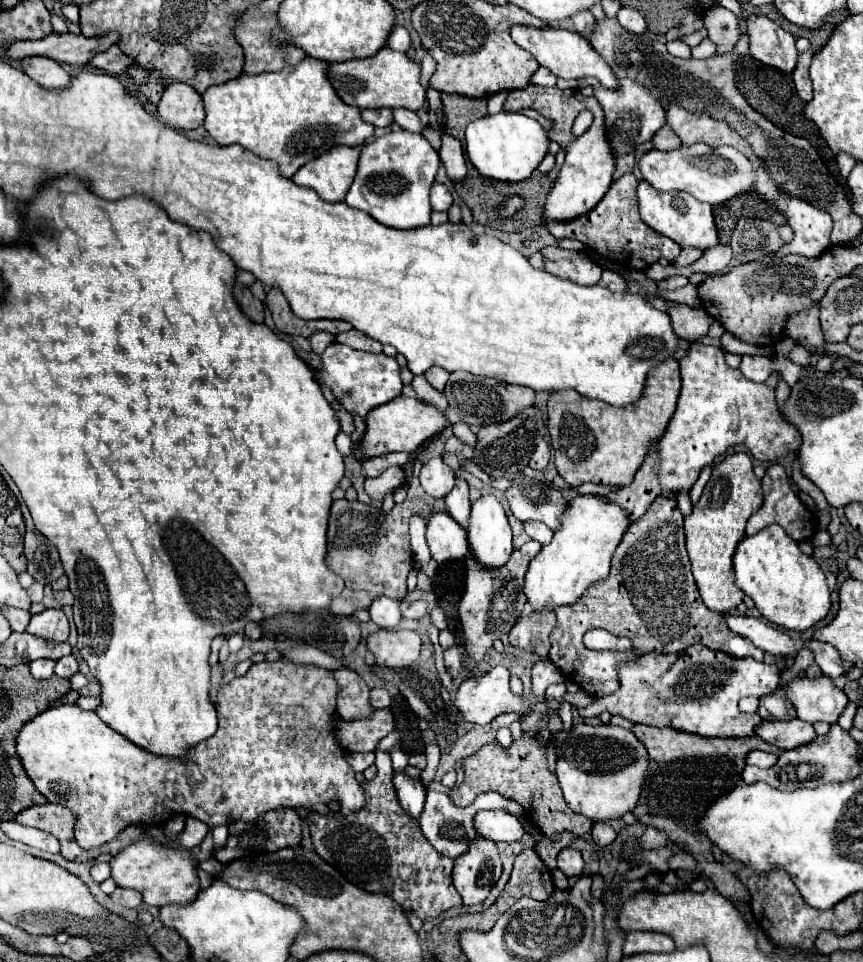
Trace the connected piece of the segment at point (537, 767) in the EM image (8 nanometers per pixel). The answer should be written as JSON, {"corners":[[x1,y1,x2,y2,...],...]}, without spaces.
{"corners":[[523,735,519,741,513,741,509,749,503,749,499,747,497,741,493,741,485,745,479,753,463,759,463,769,465,769,465,781,449,791,449,799,457,807,469,807,479,793,495,791,507,799,521,803,525,807,525,819,531,821,547,837,565,831,583,837,585,833,591,831,593,821,567,807,563,793,559,791,555,773,547,769,545,745,539,743,535,735]]}

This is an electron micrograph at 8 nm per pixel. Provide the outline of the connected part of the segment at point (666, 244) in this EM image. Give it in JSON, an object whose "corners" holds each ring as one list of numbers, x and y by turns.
{"corners":[[633,173,621,175,617,181,611,183,605,197,589,213,575,217,571,221,547,219,549,233,555,235,555,239,563,239,563,237,577,239,585,243,593,253,597,251,599,257,615,261,617,265,631,271,645,271,649,265,657,263,659,257,673,261,679,255,681,247,671,239,667,239,665,235,659,235,657,231,653,231,641,221,637,211,637,185,639,181]]}

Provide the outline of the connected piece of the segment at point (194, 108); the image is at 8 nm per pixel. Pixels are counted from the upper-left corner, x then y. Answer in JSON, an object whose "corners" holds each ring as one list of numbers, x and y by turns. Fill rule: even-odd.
{"corners":[[169,83,157,105,159,117,175,129,195,129,203,125,205,107,201,95,185,83]]}

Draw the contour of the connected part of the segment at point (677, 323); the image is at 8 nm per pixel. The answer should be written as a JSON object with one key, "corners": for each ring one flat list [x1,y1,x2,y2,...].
{"corners":[[671,303,667,313,671,317,675,335,681,339,695,339,699,335,705,335,713,323,713,317,707,315,703,309,695,309,681,303]]}

